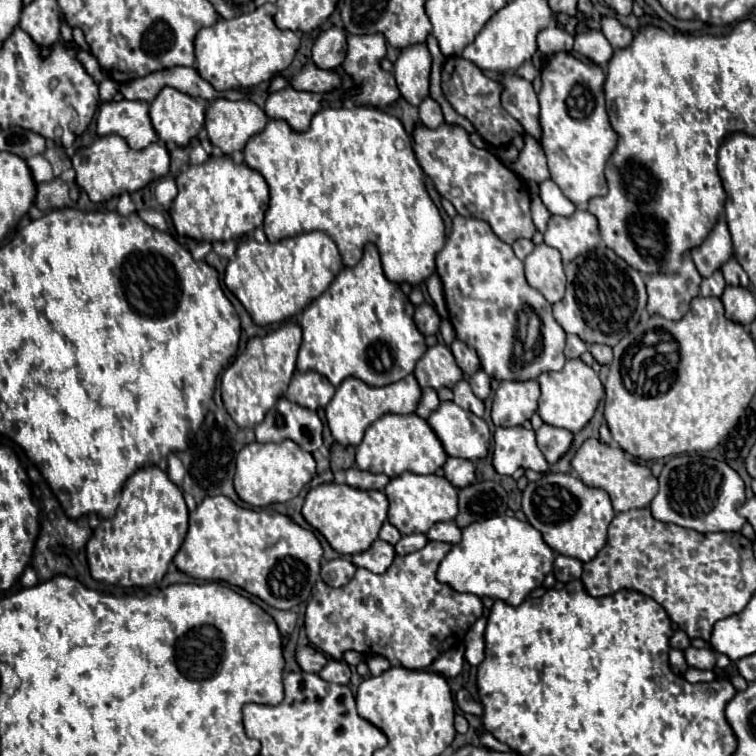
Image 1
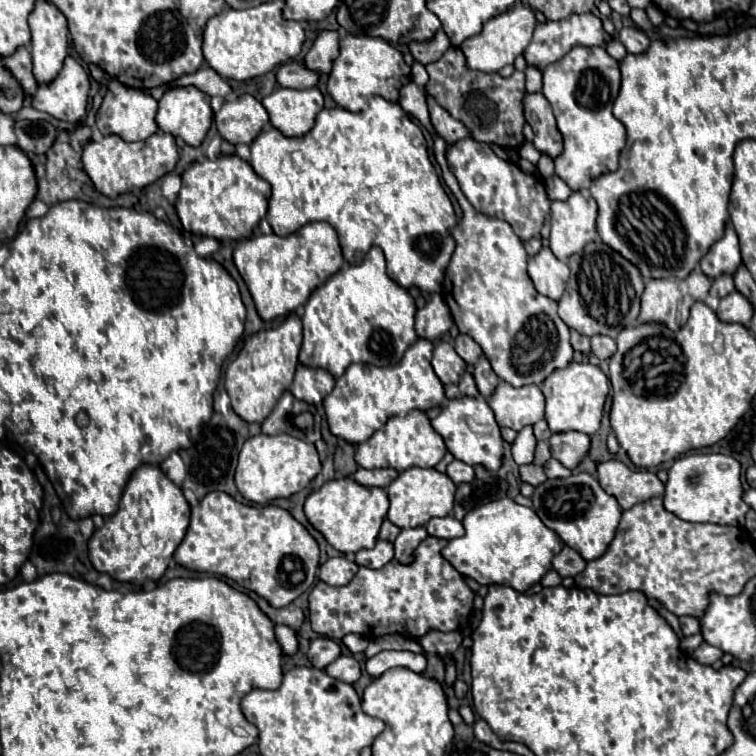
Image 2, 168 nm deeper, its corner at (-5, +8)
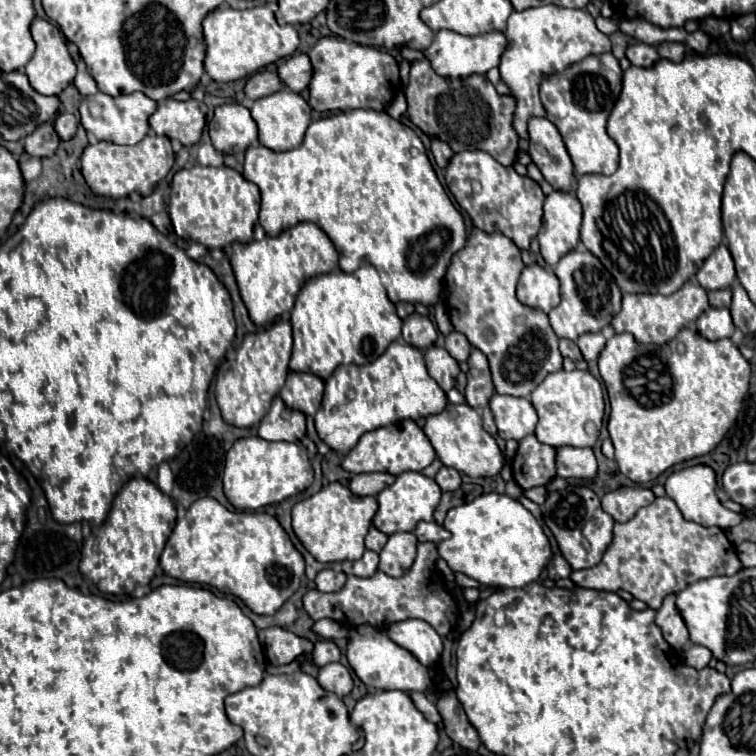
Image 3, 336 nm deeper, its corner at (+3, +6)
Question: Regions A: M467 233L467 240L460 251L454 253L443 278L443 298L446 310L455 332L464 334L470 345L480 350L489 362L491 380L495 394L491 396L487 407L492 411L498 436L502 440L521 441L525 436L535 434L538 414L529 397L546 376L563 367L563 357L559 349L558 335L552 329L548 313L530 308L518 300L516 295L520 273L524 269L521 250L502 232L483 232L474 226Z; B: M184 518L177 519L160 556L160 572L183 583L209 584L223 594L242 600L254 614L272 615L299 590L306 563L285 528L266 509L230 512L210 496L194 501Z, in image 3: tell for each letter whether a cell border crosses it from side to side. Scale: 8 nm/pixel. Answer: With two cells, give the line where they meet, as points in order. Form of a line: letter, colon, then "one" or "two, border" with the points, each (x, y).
A: two, border (495, 392), (498, 391), (528, 398)
B: one

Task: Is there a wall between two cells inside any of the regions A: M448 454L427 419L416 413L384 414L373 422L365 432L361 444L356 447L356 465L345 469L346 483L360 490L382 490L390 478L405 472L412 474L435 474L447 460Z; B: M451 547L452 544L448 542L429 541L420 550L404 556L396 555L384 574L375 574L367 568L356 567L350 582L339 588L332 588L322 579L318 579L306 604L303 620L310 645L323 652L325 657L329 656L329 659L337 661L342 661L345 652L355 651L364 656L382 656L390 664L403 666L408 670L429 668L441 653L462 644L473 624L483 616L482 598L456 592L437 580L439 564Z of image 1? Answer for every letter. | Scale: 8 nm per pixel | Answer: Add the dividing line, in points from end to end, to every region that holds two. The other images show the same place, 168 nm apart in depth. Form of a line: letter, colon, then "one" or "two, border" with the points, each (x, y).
A: two, border (355, 467), (366, 469), (372, 473), (384, 473), (389, 478)
B: one

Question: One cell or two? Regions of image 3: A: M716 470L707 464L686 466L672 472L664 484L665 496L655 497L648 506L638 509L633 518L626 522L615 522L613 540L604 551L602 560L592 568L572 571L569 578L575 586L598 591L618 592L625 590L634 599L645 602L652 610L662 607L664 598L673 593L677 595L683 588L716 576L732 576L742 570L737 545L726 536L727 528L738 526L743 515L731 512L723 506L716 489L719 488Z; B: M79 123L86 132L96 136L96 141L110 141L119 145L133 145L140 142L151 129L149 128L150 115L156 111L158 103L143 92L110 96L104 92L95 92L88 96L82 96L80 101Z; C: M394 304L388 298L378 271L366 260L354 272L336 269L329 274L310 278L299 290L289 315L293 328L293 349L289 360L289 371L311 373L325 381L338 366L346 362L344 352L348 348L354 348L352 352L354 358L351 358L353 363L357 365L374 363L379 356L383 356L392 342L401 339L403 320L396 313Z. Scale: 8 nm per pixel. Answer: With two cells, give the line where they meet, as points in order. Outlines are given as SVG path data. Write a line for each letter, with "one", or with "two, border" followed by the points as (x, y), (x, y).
A: two, border (665, 495), (675, 504), (686, 519), (701, 525), (721, 527), (725, 531)
B: one
C: one

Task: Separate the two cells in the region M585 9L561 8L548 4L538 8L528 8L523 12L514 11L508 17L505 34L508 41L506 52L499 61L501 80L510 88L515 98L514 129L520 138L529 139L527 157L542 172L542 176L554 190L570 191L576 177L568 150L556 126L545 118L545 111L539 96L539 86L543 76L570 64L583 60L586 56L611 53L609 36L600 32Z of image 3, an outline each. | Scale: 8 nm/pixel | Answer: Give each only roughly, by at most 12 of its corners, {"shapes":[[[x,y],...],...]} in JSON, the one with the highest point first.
{"shapes":[[[548,4],[508,17],[501,80],[514,129],[545,117],[543,76],[611,53],[585,9]],[[528,119],[526,154],[554,190],[576,177],[556,126]]]}

